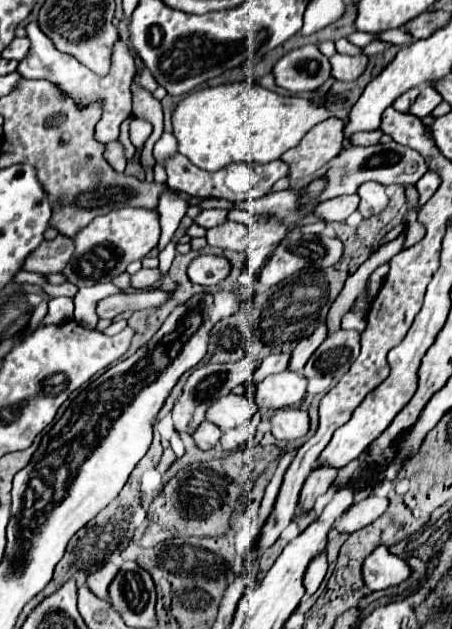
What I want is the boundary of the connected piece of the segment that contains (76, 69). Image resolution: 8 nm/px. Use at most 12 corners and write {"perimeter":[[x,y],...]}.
{"perimeter":[[37,21],[17,73],[47,79],[77,107],[101,101],[95,141],[119,137],[131,115],[135,59],[119,37],[107,75],[55,49]]}

